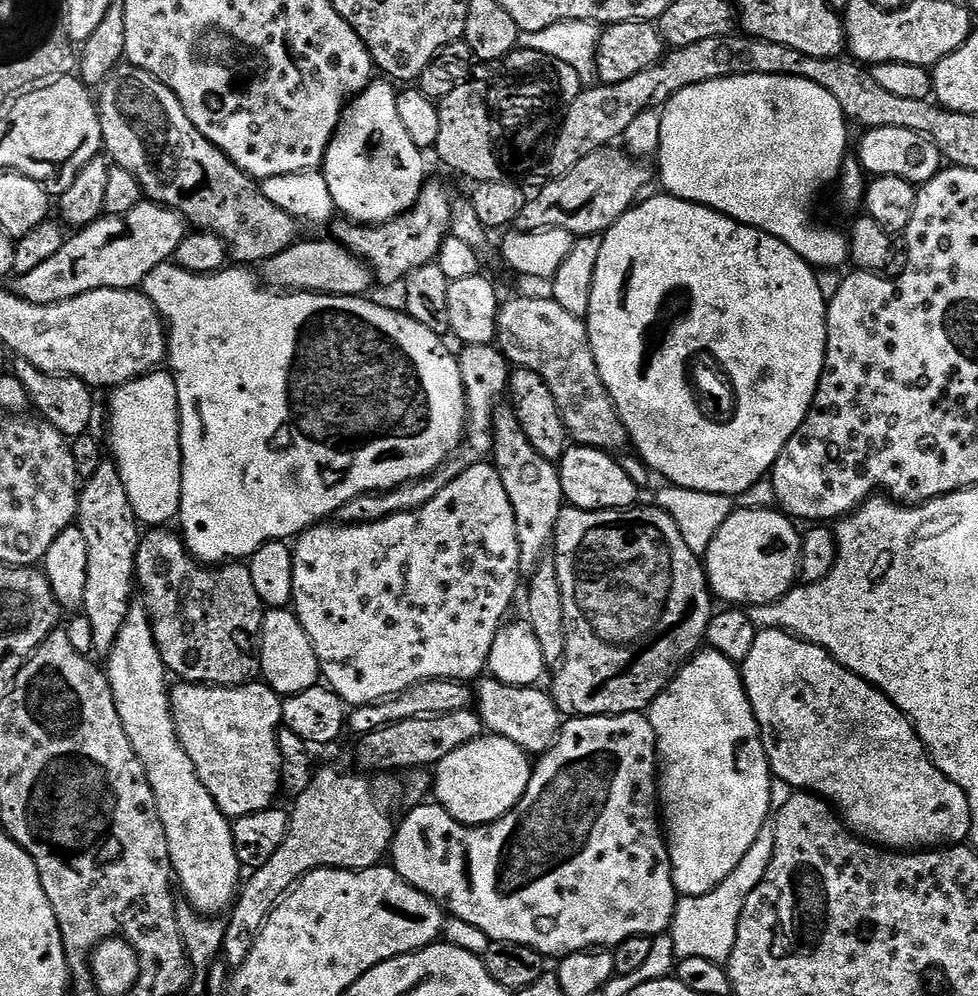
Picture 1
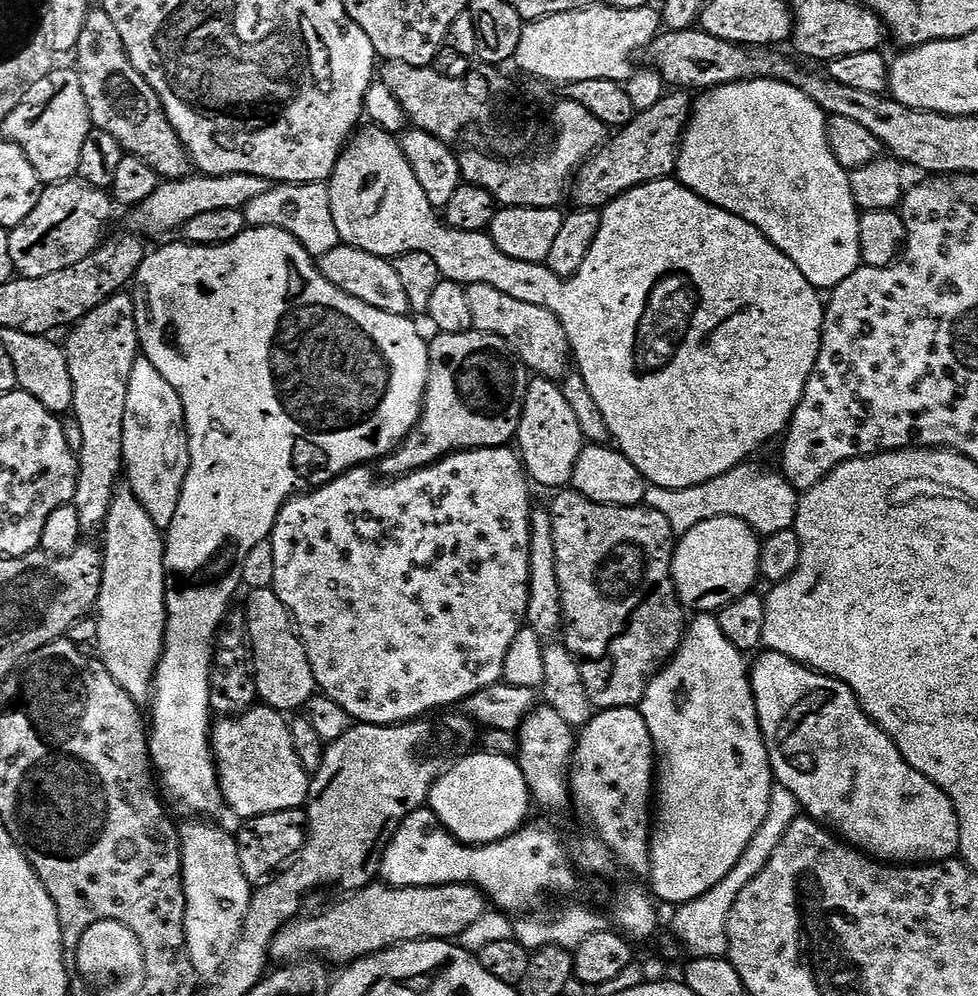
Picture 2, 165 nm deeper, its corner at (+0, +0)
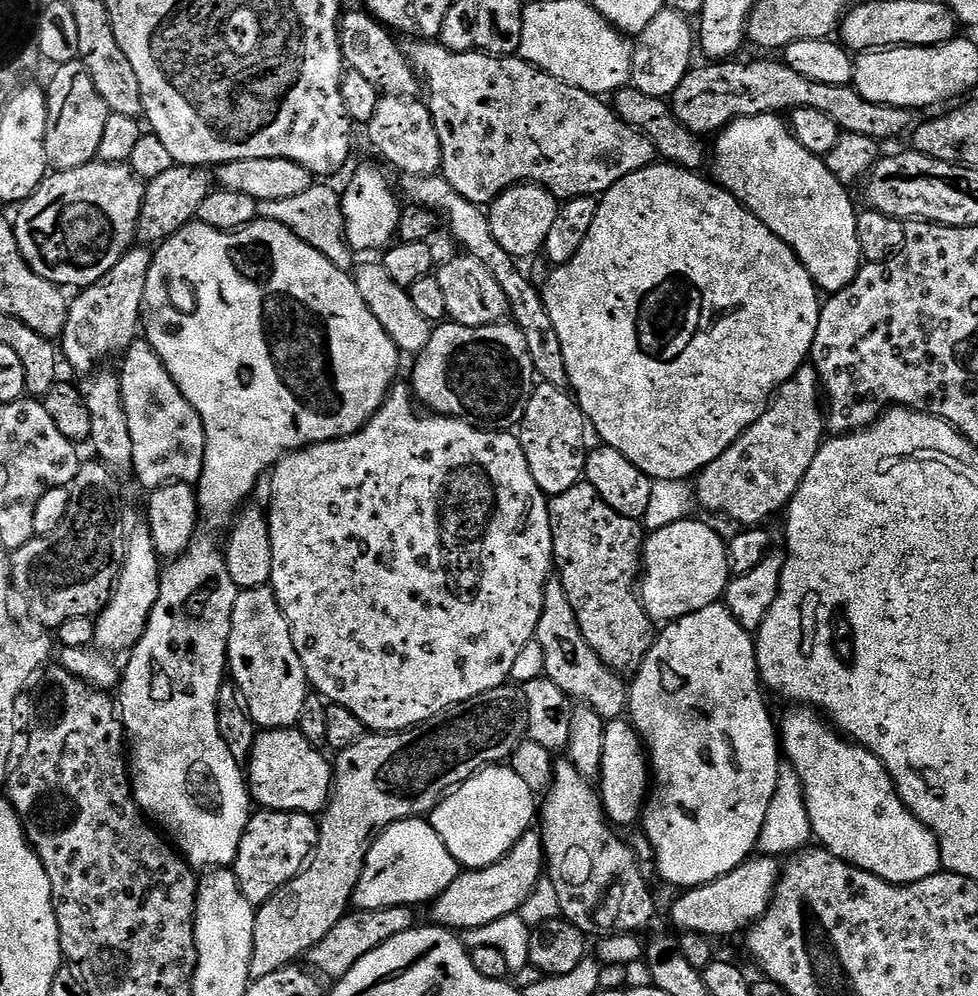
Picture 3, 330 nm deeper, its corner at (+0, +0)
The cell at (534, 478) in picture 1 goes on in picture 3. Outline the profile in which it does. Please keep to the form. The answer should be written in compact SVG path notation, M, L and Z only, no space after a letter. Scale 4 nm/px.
M550 578L546 582L546 590L542 598L542 618L538 618L536 627L536 641L542 646L542 658L544 659L544 675L553 680L563 692L573 701L585 704L593 708L606 722L621 719L628 712L629 685L625 677L612 668L608 668L598 658L596 651L582 638L582 630L576 621L574 610L570 606L570 598L566 598L566 590L559 578Z

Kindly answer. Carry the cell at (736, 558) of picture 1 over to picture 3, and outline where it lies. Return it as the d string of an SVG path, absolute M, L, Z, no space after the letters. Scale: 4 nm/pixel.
M689 518L663 526L644 542L642 579L638 584L644 609L656 622L671 622L686 614L706 610L728 589L728 546L708 524Z

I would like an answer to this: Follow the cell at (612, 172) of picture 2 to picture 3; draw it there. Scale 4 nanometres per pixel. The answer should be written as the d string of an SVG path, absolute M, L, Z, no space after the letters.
M740 59L708 62L705 68L696 66L689 70L686 78L678 82L678 90L674 90L670 97L674 118L702 137L707 137L708 132L719 133L720 129L733 124L738 118L788 114L798 108L809 108L826 114L839 126L841 132L866 134L866 138L881 142L892 140L904 131L907 133L913 127L913 113L909 109L877 102L865 93L856 91L855 87L810 82L810 78L802 78L802 74L790 70L790 66L779 59Z

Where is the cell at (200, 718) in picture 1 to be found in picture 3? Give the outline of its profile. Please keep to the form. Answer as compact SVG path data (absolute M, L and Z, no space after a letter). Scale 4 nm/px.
M299 727L261 731L252 747L252 755L246 761L246 780L250 785L251 799L261 809L274 812L323 813L334 775L333 765L324 754L321 749L306 742Z

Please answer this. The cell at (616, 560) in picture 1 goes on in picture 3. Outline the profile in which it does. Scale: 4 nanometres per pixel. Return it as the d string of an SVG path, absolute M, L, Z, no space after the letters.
M587 482L570 486L570 490L551 497L548 501L548 513L552 531L554 568L566 590L566 598L570 598L570 606L582 630L582 638L586 638L588 645L596 651L598 658L602 658L606 667L621 674L635 673L658 635L654 621L644 609L644 602L637 591L638 581L642 576L642 557L646 539L643 523L618 514L618 510L610 510L610 506L602 502L598 490L594 490L594 486Z

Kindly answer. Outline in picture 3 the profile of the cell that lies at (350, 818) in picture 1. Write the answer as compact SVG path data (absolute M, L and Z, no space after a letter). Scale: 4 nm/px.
M505 686L495 688L494 690L486 690L486 694L478 694L478 698L470 698L466 702L458 702L454 706L450 706L446 710L442 710L438 714L434 714L434 718L426 718L426 722L422 722L413 728L407 728L401 732L378 732L375 734L366 734L358 742L354 742L354 746L339 749L337 760L334 760L334 775L332 777L332 790L328 798L328 803L319 817L320 833L318 834L318 842L316 850L312 853L307 864L304 865L296 877L290 882L286 882L286 886L282 886L274 895L264 904L256 908L256 921L254 922L254 954L250 954L250 974L252 980L258 978L266 978L266 974L274 974L278 970L289 967L299 958L307 957L308 951L314 946L318 946L318 942L322 942L322 938L326 938L326 934L330 934L330 930L334 930L334 926L338 926L338 922L343 916L347 916L352 903L352 895L358 886L358 878L364 869L364 863L368 857L368 852L372 848L372 843L376 841L376 837L381 832L387 830L391 824L399 820L410 820L413 818L424 818L431 813L432 809L440 803L442 797L451 792L457 784L464 784L474 775L475 772L481 772L484 768L500 766L505 763L514 753L516 747L525 740L528 731L528 717L524 707L524 698L521 689L516 686Z

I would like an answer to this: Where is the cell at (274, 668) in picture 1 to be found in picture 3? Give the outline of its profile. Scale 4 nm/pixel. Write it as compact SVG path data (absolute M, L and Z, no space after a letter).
M271 587L245 588L234 602L228 639L228 667L231 683L246 698L248 712L257 729L291 728L299 725L302 702L310 694L306 670L294 650L290 626L278 606Z

